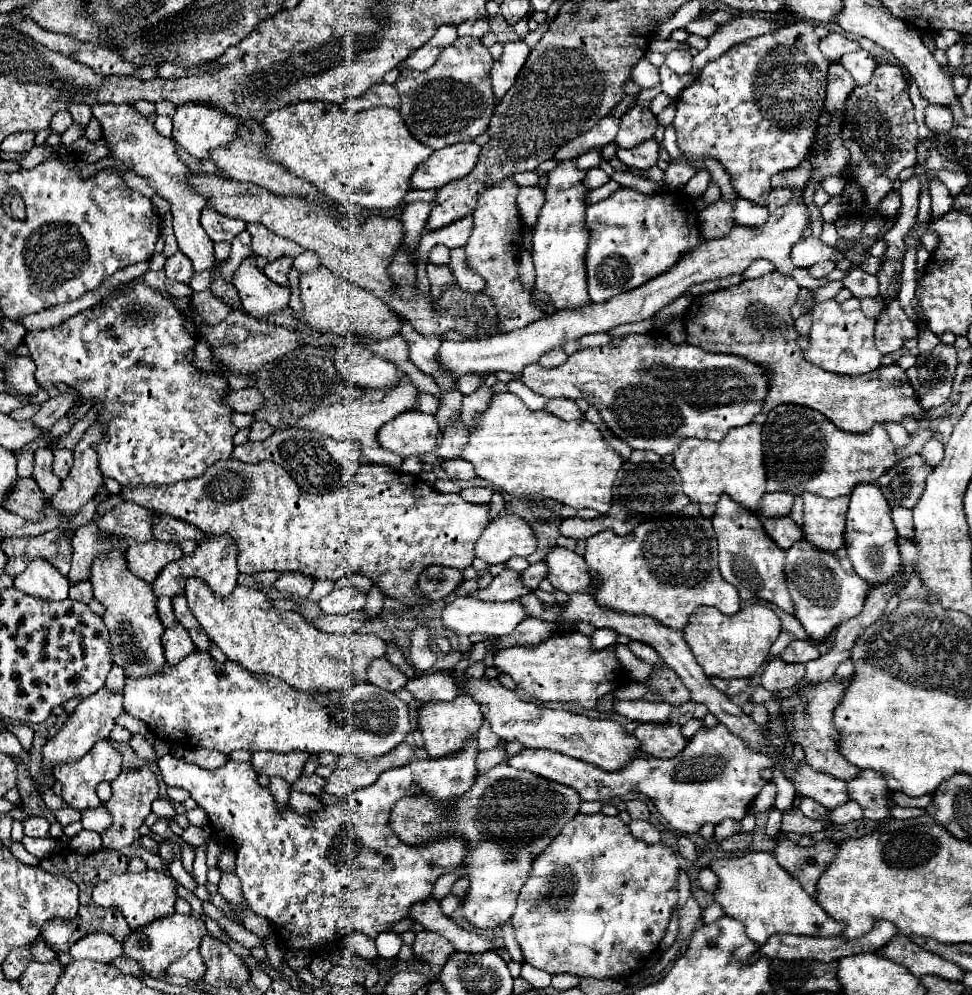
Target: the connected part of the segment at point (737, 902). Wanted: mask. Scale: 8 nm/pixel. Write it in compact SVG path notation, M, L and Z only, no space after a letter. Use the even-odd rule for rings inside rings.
M751 851L735 859L713 859L711 871L717 875L719 885L711 893L713 901L721 905L727 917L741 921L747 929L747 937L757 945L763 945L775 933L791 935L841 935L843 923L831 919L819 903L803 891L803 887L789 875L767 851Z

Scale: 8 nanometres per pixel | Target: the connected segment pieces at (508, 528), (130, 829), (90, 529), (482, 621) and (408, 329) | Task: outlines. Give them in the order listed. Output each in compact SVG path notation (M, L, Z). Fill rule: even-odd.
M503 515L489 523L475 543L475 557L491 563L505 563L513 555L529 557L537 549L537 539L529 523L517 515Z
M135 767L135 769L125 769L121 775L111 783L113 795L105 803L105 809L113 815L113 825L101 833L103 847L109 849L121 849L127 845L133 845L139 839L137 829L145 823L145 819L151 815L151 803L159 797L157 791L157 777L149 767Z
M89 523L85 527L79 527L71 539L73 543L73 559L71 559L71 571L69 581L79 583L89 579L89 571L93 567L93 561L101 555L107 555L111 549L111 541L99 533L99 529Z
M457 597L445 605L441 623L455 635L499 637L511 633L525 617L527 615L519 601L501 603Z
M399 317L399 323L401 323L399 335L409 345L411 363L417 365L423 373L431 375L441 389L455 387L457 379L449 379L449 375L441 375L441 371L437 371L437 347L441 345L439 337L437 335L421 335L421 333L417 333L413 329L413 325L409 325L409 321L403 319L403 317Z

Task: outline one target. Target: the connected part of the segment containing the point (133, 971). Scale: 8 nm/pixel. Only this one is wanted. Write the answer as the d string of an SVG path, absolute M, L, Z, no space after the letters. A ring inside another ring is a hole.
M117 957L117 959L113 959L111 963L113 963L121 973L129 973L129 975L145 975L145 973L143 973L143 969L141 969L135 961L131 961L131 959Z

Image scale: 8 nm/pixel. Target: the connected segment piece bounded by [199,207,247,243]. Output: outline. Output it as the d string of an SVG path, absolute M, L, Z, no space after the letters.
M211 207L203 209L199 221L201 221L203 229L207 231L207 235L209 235L209 239L213 243L217 243L217 241L231 241L235 235L239 235L247 227L243 221L225 217L225 215L213 211Z

